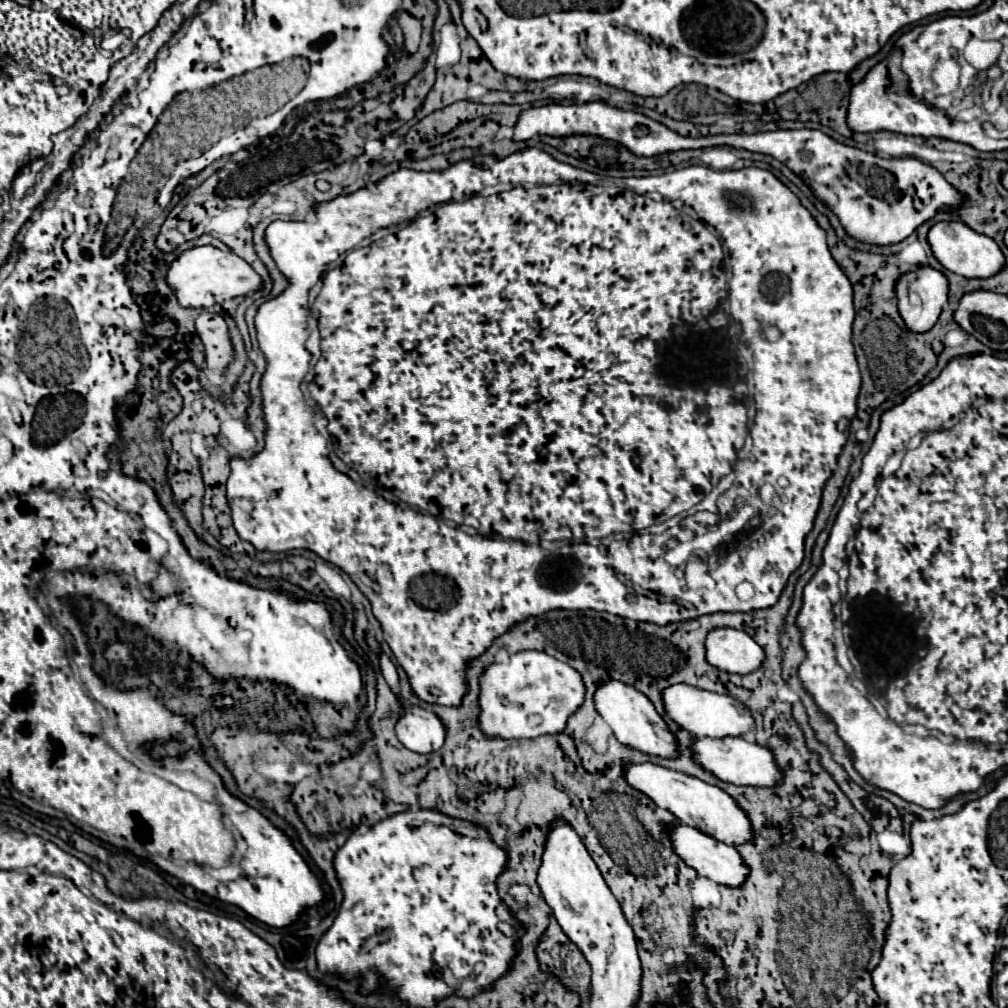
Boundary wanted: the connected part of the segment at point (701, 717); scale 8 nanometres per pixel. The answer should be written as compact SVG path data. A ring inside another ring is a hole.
M671 685L669 689L663 691L663 701L667 717L671 717L679 727L687 729L697 737L723 739L723 737L741 737L755 731L755 719L751 711L741 701L729 695L719 695L691 685Z

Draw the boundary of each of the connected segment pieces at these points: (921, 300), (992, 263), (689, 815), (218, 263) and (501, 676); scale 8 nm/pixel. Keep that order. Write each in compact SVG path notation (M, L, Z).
M919 267L917 271L901 275L901 279L897 281L897 303L899 303L899 313L901 313L907 329L913 333L931 331L941 315L943 305L947 303L947 293L949 293L947 277L937 269Z
M955 221L935 223L931 227L927 239L929 239L931 251L939 259L939 263L947 271L963 275L967 279L989 279L989 277L997 275L1005 267L1005 255L1003 255L1001 247L993 239L971 231L965 223L955 223Z
M653 763L629 765L625 769L625 779L629 781L629 785L651 797L659 807L671 811L683 825L695 827L717 841L725 841L727 845L743 845L753 841L753 823L747 813L737 805L737 801L729 793L715 785Z
M211 245L193 247L177 257L167 271L167 281L183 307L211 307L233 297L253 295L263 287L261 275L233 251L225 253Z
M521 651L509 663L493 663L481 679L479 725L487 737L533 739L545 733L563 733L567 719L583 705L585 683L577 669L541 651Z

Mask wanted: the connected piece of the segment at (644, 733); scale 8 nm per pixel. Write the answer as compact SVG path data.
M609 681L609 685L599 685L595 693L595 705L599 715L605 719L605 723L611 727L613 735L619 739L619 743L637 749L651 757L665 757L665 759L677 759L677 739L669 731L665 719L655 711L653 703L635 687L629 687L621 681Z

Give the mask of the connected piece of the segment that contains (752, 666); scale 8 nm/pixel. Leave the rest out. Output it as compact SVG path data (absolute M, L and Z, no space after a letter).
M713 629L707 641L707 661L729 673L747 675L763 665L765 651L745 631L739 629Z

